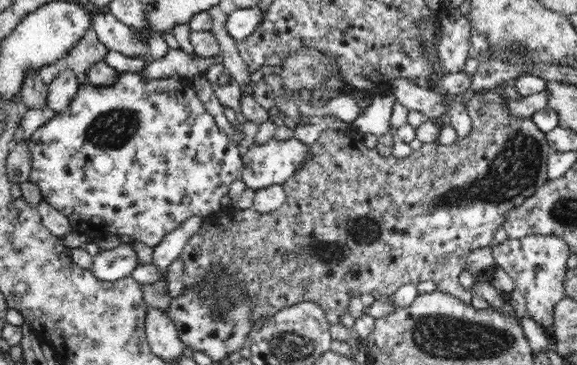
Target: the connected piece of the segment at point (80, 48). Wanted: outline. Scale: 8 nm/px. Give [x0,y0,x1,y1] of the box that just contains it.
[66,27,108,85]

